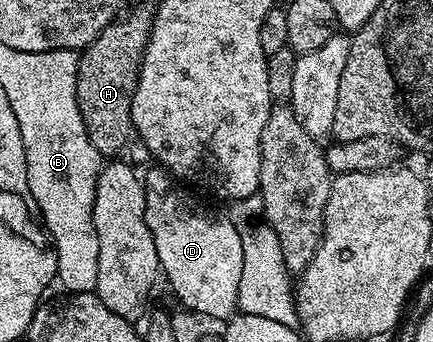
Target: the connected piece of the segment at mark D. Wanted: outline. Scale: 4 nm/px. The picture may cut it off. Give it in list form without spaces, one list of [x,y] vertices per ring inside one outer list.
[[[160,166],[143,177],[144,218],[156,243],[159,269],[167,278],[179,302],[208,318],[224,320],[238,309],[240,279],[244,268],[244,248],[233,219],[198,202],[176,188],[175,179]]]

